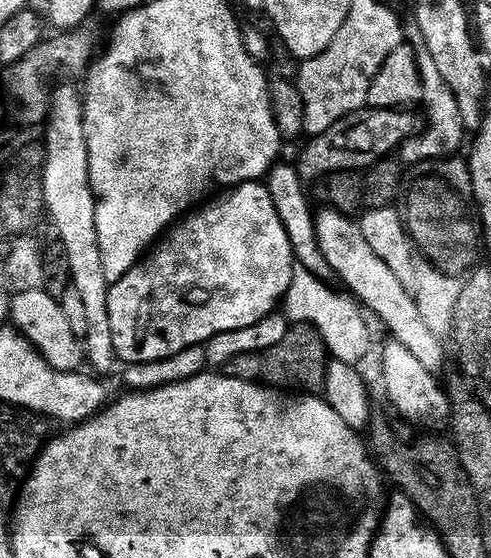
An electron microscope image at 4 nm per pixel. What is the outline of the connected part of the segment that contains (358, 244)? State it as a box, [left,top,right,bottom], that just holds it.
[314,209,443,375]

